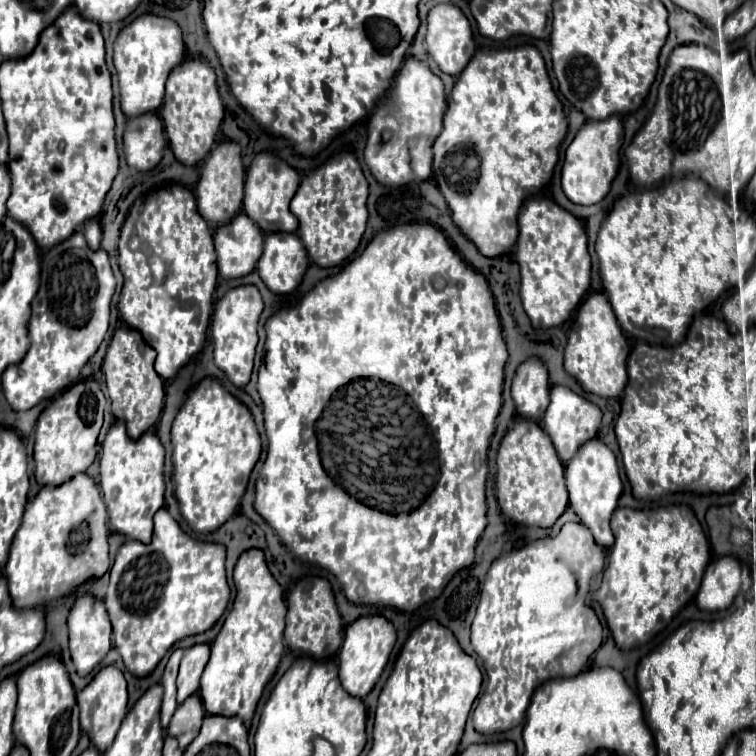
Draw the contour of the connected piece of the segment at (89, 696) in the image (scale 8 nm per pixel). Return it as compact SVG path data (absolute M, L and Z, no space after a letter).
M115 666L103 668L91 680L91 684L77 694L77 704L81 710L83 732L87 732L89 742L97 748L97 752L103 754L113 744L113 738L115 738L115 734L117 734L125 714L127 714L127 682L125 682L121 670L117 670Z

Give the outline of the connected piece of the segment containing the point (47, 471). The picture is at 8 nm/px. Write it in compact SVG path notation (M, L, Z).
M81 380L59 394L39 416L35 426L35 478L41 486L61 486L71 476L85 472L95 460L95 444L103 424L105 396L95 380Z

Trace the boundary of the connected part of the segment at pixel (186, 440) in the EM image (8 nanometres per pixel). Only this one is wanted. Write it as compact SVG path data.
M205 378L179 410L171 442L175 496L181 516L195 532L215 532L237 514L251 470L261 456L261 438L253 416L215 378Z

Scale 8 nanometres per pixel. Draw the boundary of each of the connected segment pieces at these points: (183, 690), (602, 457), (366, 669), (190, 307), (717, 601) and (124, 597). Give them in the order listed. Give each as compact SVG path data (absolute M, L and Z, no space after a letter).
M195 644L185 650L179 676L177 676L177 702L179 704L183 704L189 696L193 696L199 690L199 678L203 674L207 660L209 660L207 644Z
M597 438L589 440L585 446L581 446L575 458L565 466L565 480L569 490L569 506L581 518L581 524L585 524L591 530L595 542L601 548L611 548L615 540L609 528L609 520L613 510L617 510L619 506L619 496L623 490L615 454L601 440Z
M363 616L345 628L345 640L339 650L339 680L351 696L363 700L373 690L383 668L389 662L395 640L397 632L393 624L383 616Z
M169 186L151 196L147 196L143 210L135 216L131 208L119 240L119 268L123 272L125 284L119 298L119 312L123 322L141 332L145 342L157 352L155 370L161 378L171 380L205 344L209 318L213 310L213 292L217 282L217 254L213 248L213 234L209 224L197 214L197 202L193 194L183 186Z
M735 558L713 560L703 576L697 606L707 612L727 610L741 590L741 566Z
M161 508L155 514L151 544L127 540L119 548L103 600L113 626L113 646L119 650L125 668L137 678L149 676L175 642L215 626L227 608L229 594L225 548L191 538Z

